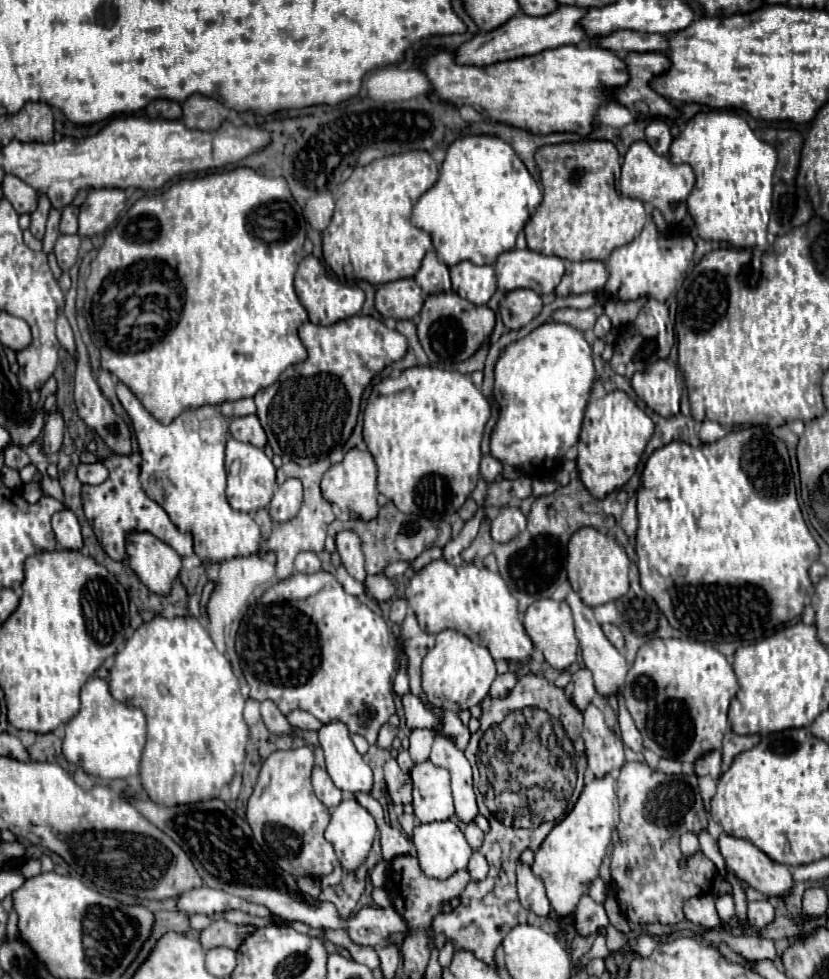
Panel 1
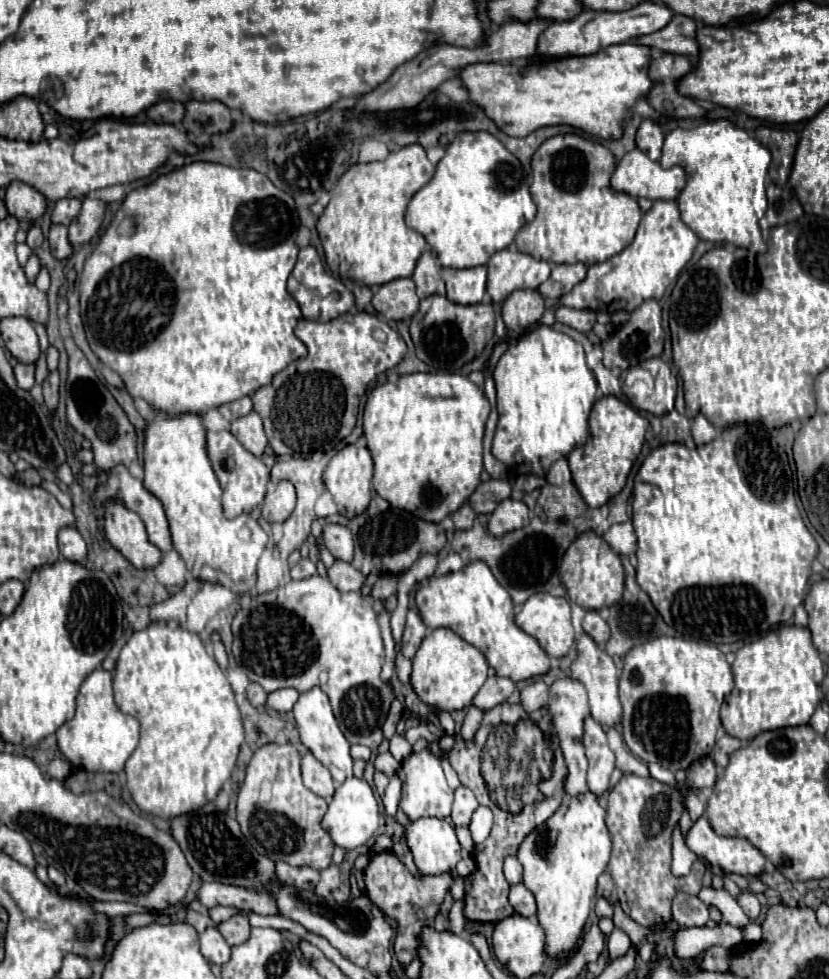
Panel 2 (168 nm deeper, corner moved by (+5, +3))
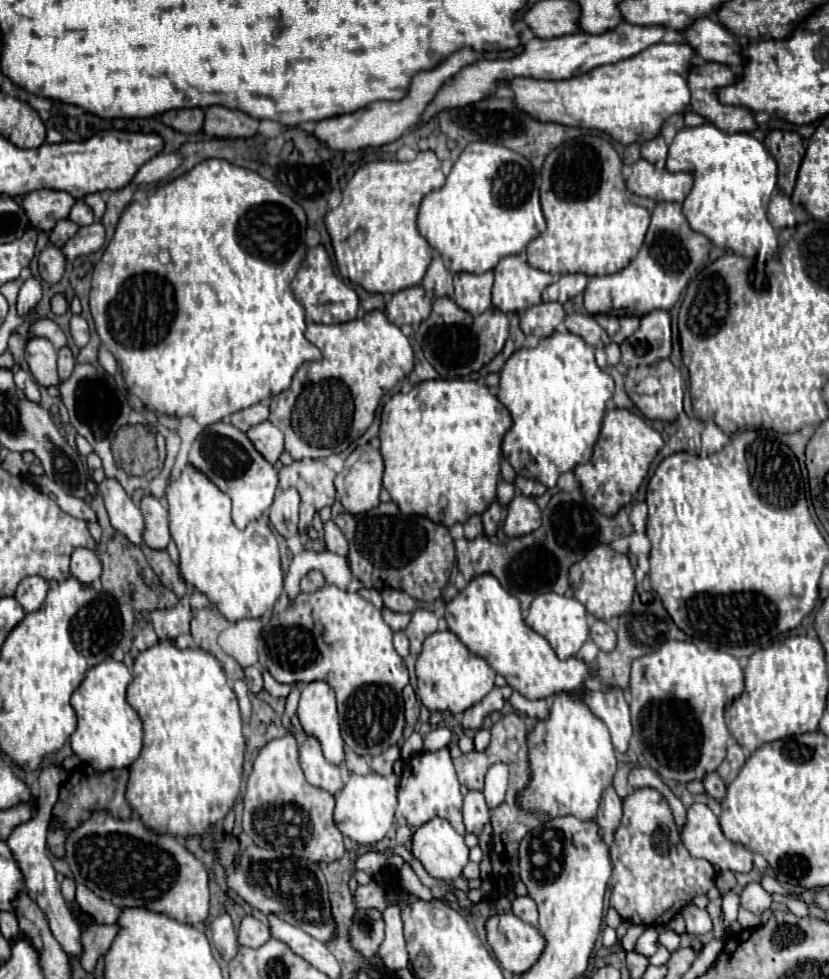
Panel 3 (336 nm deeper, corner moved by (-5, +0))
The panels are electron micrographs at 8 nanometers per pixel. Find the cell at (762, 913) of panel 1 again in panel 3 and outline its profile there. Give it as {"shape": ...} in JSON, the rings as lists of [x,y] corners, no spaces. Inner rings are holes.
{"shape":[[[748,882],[740,894],[740,906],[754,912],[754,914],[762,914],[766,908],[772,906],[772,894],[768,894],[760,882]]]}

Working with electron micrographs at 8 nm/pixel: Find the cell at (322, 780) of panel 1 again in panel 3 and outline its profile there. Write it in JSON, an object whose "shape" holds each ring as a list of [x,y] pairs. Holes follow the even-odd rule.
{"shape":[[[308,736],[300,746],[298,746],[298,760],[302,766],[302,772],[306,776],[306,780],[316,786],[322,788],[330,794],[336,794],[342,790],[342,774],[340,768],[330,764],[320,748],[318,738]]]}

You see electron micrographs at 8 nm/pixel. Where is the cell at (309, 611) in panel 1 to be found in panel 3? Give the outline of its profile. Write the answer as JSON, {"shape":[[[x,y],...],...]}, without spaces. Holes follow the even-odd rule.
{"shape":[[[326,584],[322,590],[314,594],[300,592],[298,598],[282,614],[264,620],[258,654],[260,654],[260,664],[278,682],[294,684],[294,682],[324,680],[334,688],[338,698],[342,740],[358,756],[374,758],[402,738],[406,726],[402,688],[408,684],[408,670],[404,660],[392,646],[390,626],[384,622],[380,610],[374,608],[362,596],[354,592],[344,592],[332,584]]]}

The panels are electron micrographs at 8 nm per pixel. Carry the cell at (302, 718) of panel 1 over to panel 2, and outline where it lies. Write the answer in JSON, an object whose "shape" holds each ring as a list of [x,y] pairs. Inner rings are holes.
{"shape":[[[278,689],[268,695],[268,707],[278,713],[288,713],[292,711],[296,699],[298,699],[298,693],[294,689]]]}

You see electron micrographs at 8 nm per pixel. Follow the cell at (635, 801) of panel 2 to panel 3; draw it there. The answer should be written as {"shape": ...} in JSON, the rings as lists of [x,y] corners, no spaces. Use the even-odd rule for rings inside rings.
{"shape":[[[638,788],[624,798],[624,816],[620,828],[614,834],[610,856],[614,866],[610,880],[610,906],[616,908],[624,920],[636,924],[638,922],[646,926],[668,924],[668,920],[672,920],[674,914],[678,914],[686,904],[690,904],[694,896],[706,894],[714,886],[712,864],[708,860],[698,860],[688,854],[680,840],[670,806],[666,804],[664,796],[654,788]]]}

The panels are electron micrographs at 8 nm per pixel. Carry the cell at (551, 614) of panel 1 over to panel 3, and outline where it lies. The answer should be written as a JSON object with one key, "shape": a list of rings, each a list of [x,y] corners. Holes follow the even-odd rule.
{"shape":[[[546,592],[546,594],[536,596],[534,602],[530,604],[526,624],[550,642],[558,658],[570,658],[570,656],[576,656],[576,652],[582,648],[582,644],[588,638],[588,618],[586,616],[588,614],[586,614],[584,604],[578,602],[576,598],[560,596],[556,592]]]}

